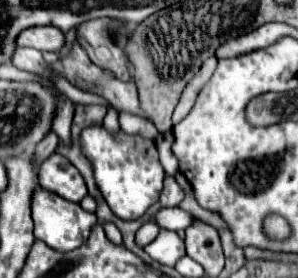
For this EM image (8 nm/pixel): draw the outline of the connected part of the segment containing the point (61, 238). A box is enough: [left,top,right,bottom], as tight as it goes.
[32,186,96,252]

